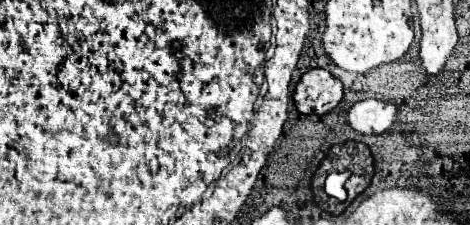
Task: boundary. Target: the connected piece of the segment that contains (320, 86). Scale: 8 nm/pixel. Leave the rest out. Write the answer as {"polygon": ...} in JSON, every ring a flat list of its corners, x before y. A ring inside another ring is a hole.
{"polygon":[[310,69,294,89,294,101,300,113,326,115,338,107,344,97,342,81,326,69]]}

